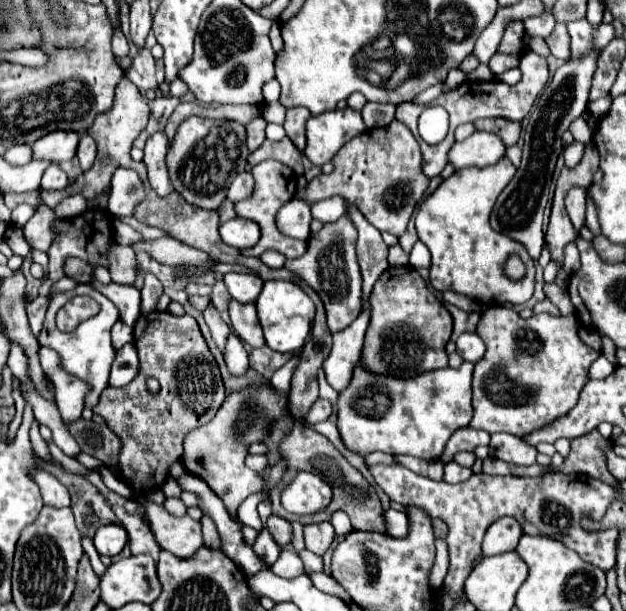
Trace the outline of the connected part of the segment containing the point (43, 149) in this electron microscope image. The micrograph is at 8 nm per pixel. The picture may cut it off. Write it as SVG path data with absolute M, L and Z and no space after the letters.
M54 131L38 139L32 149L34 149L34 159L48 159L54 163L68 161L76 155L78 147L78 133L74 131Z

